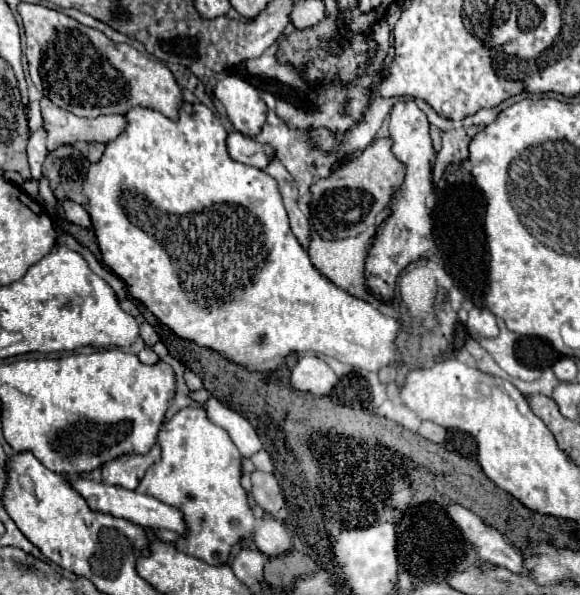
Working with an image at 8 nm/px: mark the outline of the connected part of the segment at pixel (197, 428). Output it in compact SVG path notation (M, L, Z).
M186 407L178 415L180 423L172 419L158 433L162 445L160 463L150 467L136 487L138 493L152 495L184 513L188 535L184 535L176 547L208 565L226 565L226 561L230 561L232 545L246 537L254 537L256 547L268 557L288 553L292 539L288 537L284 523L276 519L256 519L252 515L248 495L240 485L242 455L230 435L222 427L210 423L202 407Z

